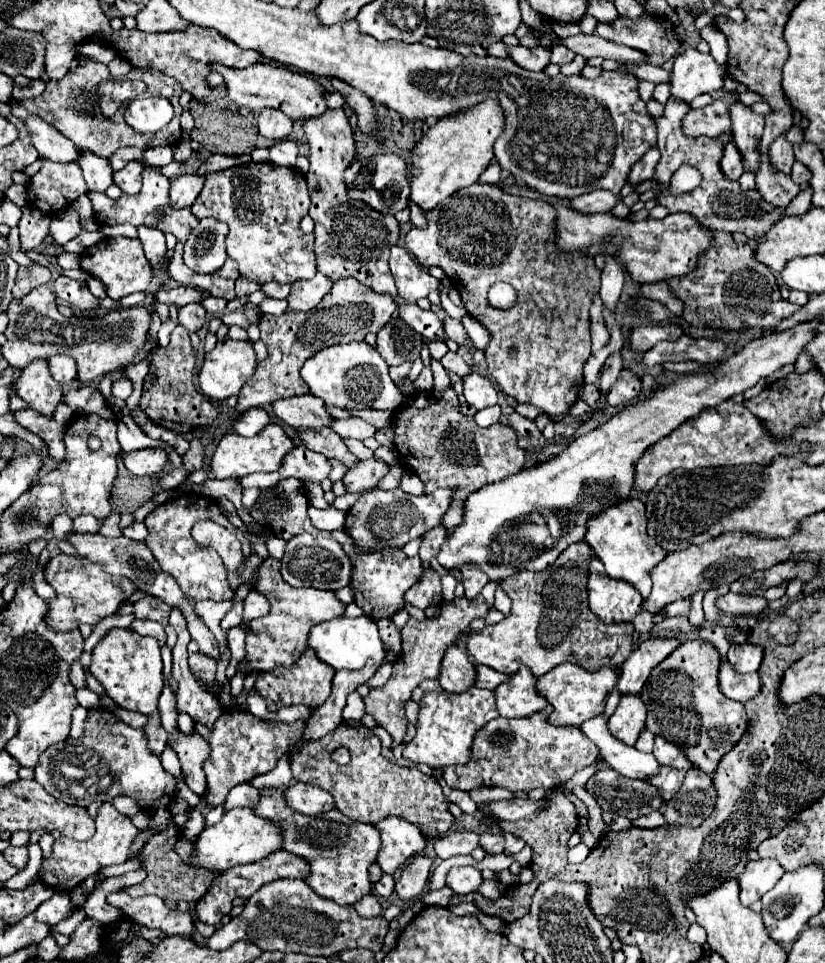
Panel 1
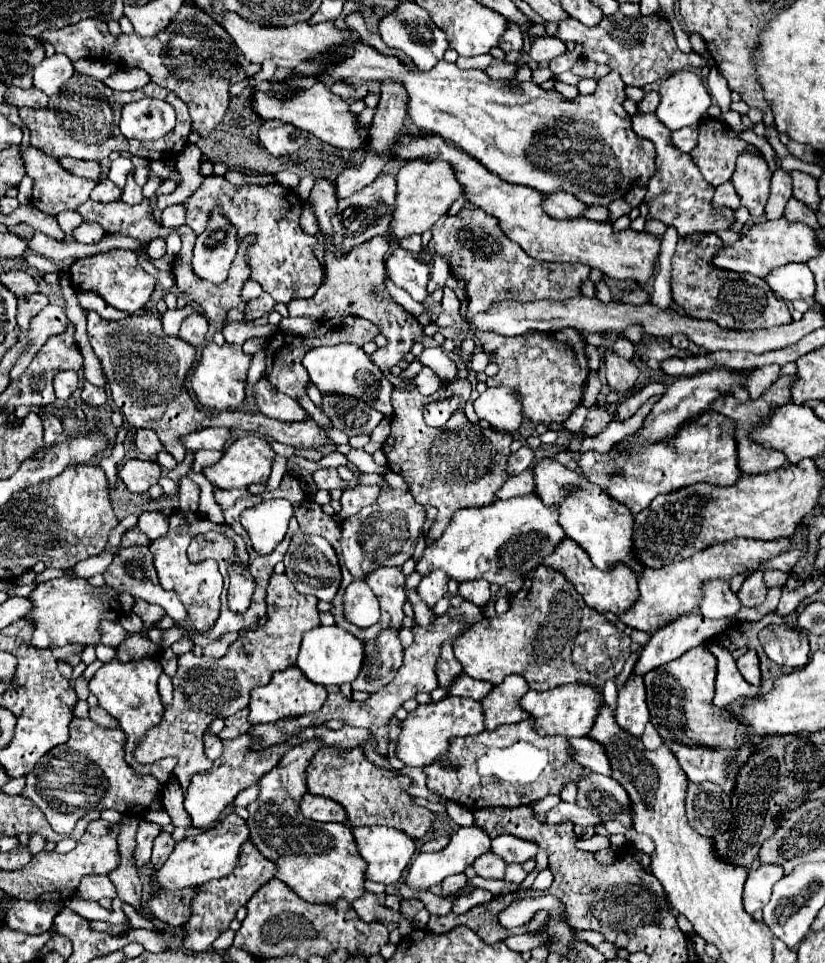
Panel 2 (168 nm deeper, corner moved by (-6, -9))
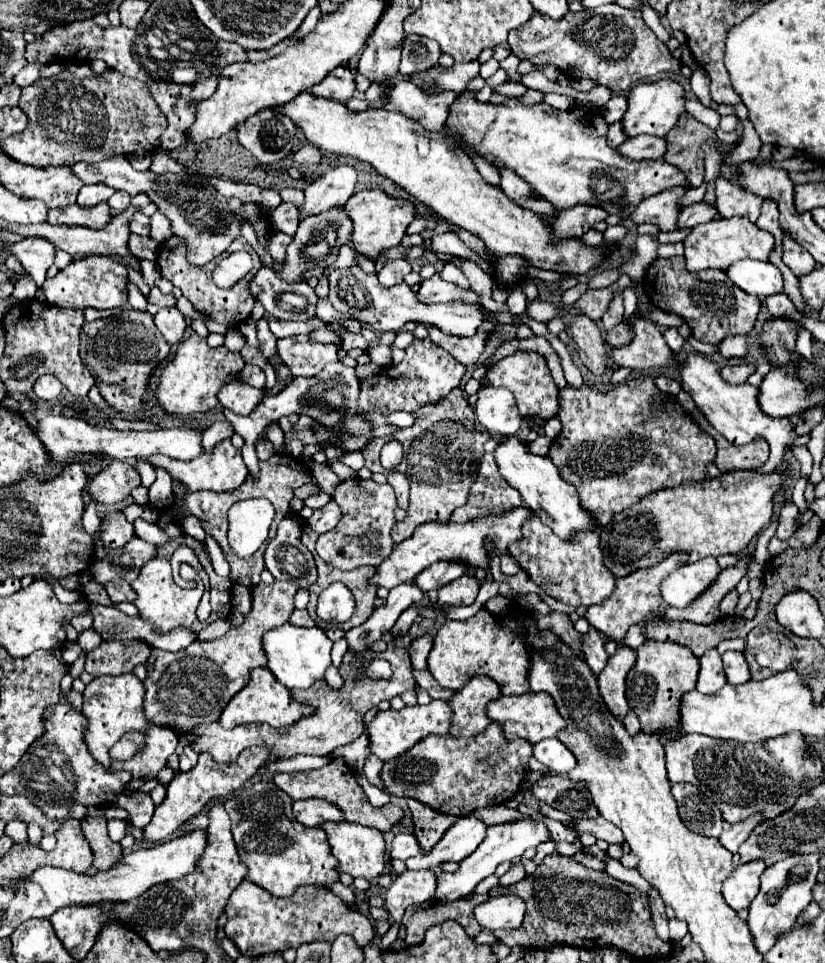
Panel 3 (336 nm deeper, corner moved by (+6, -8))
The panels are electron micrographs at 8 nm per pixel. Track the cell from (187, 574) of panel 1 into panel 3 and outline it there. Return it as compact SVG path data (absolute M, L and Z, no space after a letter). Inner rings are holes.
M190 535L172 537L170 543L164 543L162 547L158 547L156 557L150 559L150 561L142 567L140 577L132 583L132 589L134 589L136 595L138 595L138 599L134 601L134 605L138 607L140 617L142 617L144 621L148 621L150 625L154 625L158 633L172 631L174 627L184 627L184 629L190 629L192 633L198 633L200 629L204 629L204 627L208 625L208 623L198 621L198 617L196 617L196 607L198 607L198 603L200 603L200 599L202 599L202 593L204 593L204 585L202 585L198 573L196 573L192 567L188 567L188 577L186 577L186 579L194 579L194 581L198 583L194 589L182 589L182 587L178 587L178 585L174 583L174 579L172 579L170 555L172 555L172 551L174 551L176 547L184 545L186 539L192 539L192 537L190 537Z

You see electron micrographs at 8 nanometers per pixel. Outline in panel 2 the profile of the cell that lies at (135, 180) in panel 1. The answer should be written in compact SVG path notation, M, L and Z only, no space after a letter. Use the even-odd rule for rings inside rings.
M128 176L128 182L124 186L124 194L122 194L122 202L126 204L138 204L142 202L142 188L134 182L134 176Z

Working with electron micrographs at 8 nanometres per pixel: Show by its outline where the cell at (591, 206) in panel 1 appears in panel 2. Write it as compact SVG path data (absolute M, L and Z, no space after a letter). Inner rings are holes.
M564 190L544 194L542 208L546 214L558 220L570 220L576 216L582 216L582 212L586 210L586 206L580 200L576 200L574 196L570 196L570 192L564 192Z

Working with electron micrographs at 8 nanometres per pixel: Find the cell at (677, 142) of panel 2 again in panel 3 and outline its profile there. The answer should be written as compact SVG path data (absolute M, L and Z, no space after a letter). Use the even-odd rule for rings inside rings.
M638 135L632 139L626 139L618 151L630 159L662 159L666 155L666 139L654 137L654 135Z

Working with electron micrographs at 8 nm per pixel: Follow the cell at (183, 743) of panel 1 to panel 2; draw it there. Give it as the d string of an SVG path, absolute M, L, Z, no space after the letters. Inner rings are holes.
M272 574L268 584L268 620L264 626L238 638L228 652L218 660L206 660L206 656L194 656L192 652L178 656L178 672L172 678L174 698L164 708L162 722L154 726L142 742L134 748L132 756L140 764L150 764L166 756L178 758L174 778L182 790L188 788L192 774L212 768L212 760L204 754L204 730L214 718L226 718L246 708L250 702L250 690L270 682L272 674L290 668L298 658L302 634L320 626L318 608L314 596L290 594L290 580L284 574Z

